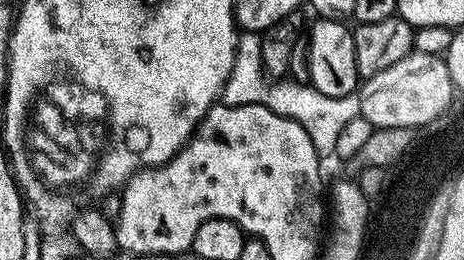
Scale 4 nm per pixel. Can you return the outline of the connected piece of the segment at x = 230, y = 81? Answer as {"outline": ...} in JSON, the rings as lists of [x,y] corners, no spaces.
{"outline":[[[246,32],[239,37],[234,47],[234,63],[220,98],[228,106],[266,106],[288,120],[296,120],[296,124],[308,132],[319,156],[333,155],[340,131],[347,126],[348,120],[360,115],[357,93],[324,96],[324,92],[316,92],[316,88],[306,82],[271,80],[262,69],[262,39],[254,32]]]}

